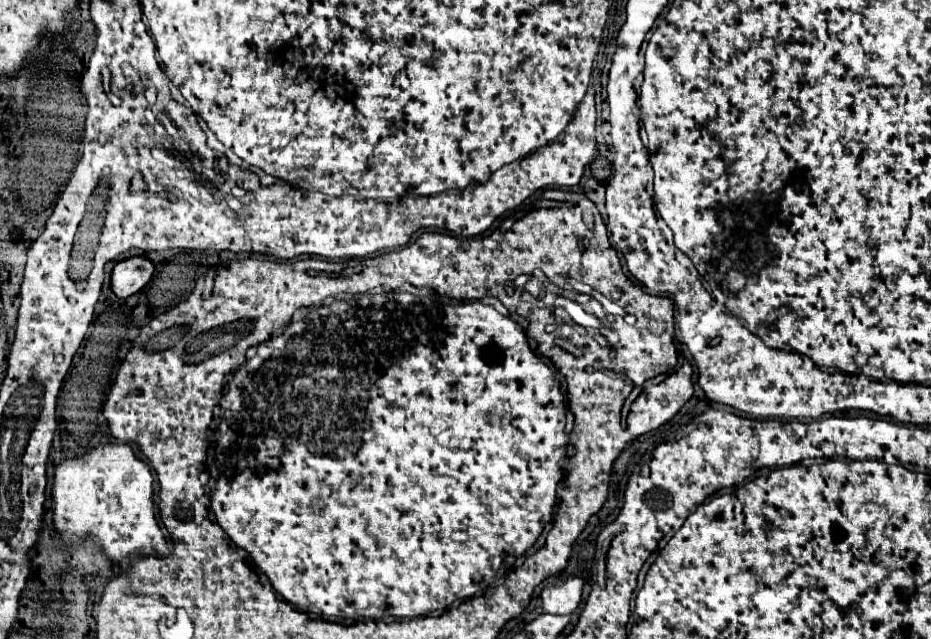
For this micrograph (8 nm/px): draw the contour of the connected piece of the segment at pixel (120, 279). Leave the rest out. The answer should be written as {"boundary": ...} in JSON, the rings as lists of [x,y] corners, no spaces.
{"boundary":[[[127,258],[115,264],[111,272],[111,290],[117,298],[127,298],[135,292],[139,292],[153,276],[153,264],[143,258]]]}

